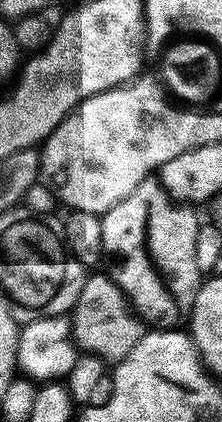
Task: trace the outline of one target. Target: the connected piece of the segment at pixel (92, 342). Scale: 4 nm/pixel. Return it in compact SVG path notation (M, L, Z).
M107 274L92 275L85 278L82 293L70 312L72 341L83 354L97 355L105 361L119 361L138 345L140 338L146 334L146 327L132 310L124 297L120 286Z

